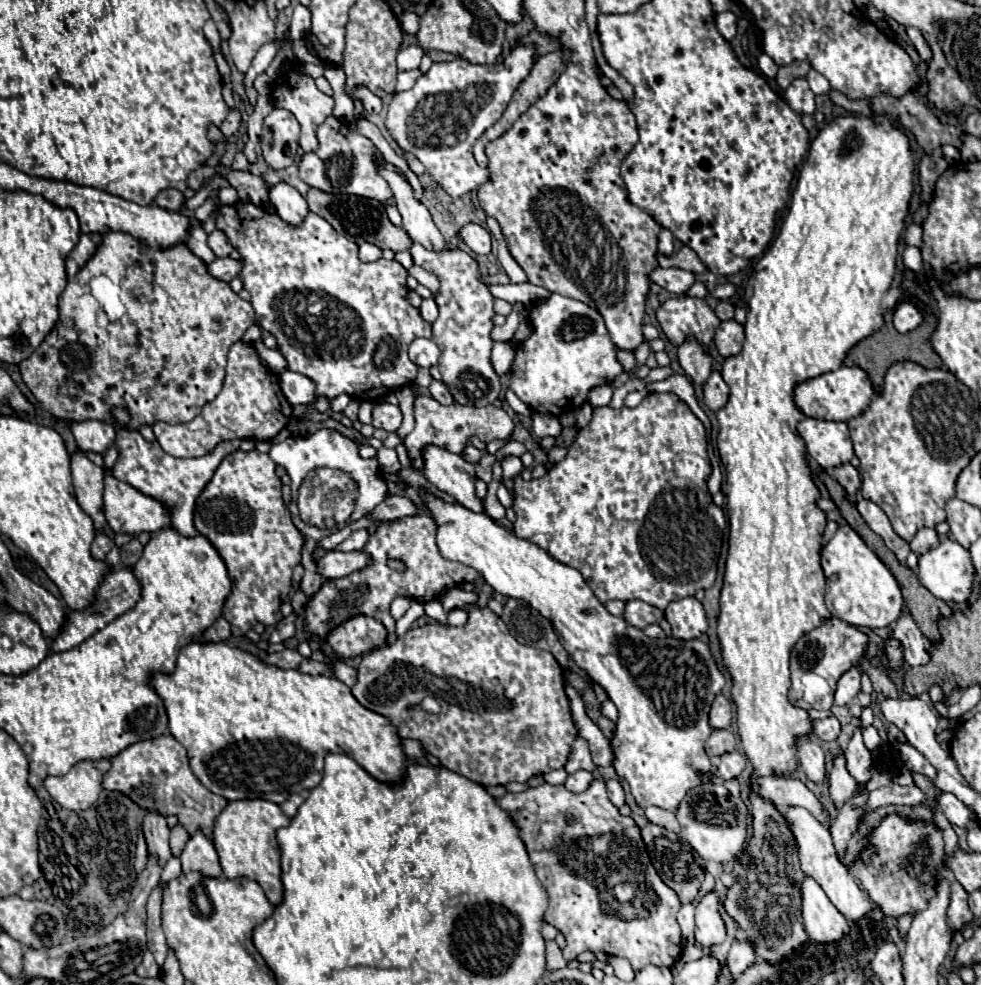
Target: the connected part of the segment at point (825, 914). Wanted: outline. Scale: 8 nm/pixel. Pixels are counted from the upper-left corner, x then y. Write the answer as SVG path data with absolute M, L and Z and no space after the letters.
M806 877L802 885L802 917L804 927L812 941L816 943L834 943L850 931L844 915L830 903L822 887Z

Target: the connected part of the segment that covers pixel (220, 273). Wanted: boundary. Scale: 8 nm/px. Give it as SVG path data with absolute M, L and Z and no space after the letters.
M220 257L214 263L208 265L210 275L222 279L222 281L232 281L240 271L242 271L242 259L232 259L232 257Z

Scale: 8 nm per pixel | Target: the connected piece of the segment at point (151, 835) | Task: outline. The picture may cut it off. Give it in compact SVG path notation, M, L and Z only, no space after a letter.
M146 811L144 815L144 835L148 841L148 851L150 845L154 845L154 849L158 849L158 857L162 857L162 865L168 861L168 857L172 855L170 851L170 827L166 823L166 815L160 813L152 813Z

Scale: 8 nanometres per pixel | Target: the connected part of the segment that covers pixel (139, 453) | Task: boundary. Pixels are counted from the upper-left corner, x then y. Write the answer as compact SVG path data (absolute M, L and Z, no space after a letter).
M120 429L120 431L116 431L116 441L114 443L116 443L118 453L120 453L118 459L116 459L116 465L114 465L114 477L128 483L128 485L132 485L140 493L160 501L170 511L170 515L174 515L170 525L180 535L196 537L198 531L194 529L194 523L192 523L194 501L200 495L200 491L206 487L206 483L212 479L212 475L214 475L216 467L220 465L220 461L228 453L234 453L240 447L242 441L234 439L234 441L218 443L204 457L190 457L190 459L178 459L178 457L172 457L172 455L164 453L158 443L148 443L138 431Z

